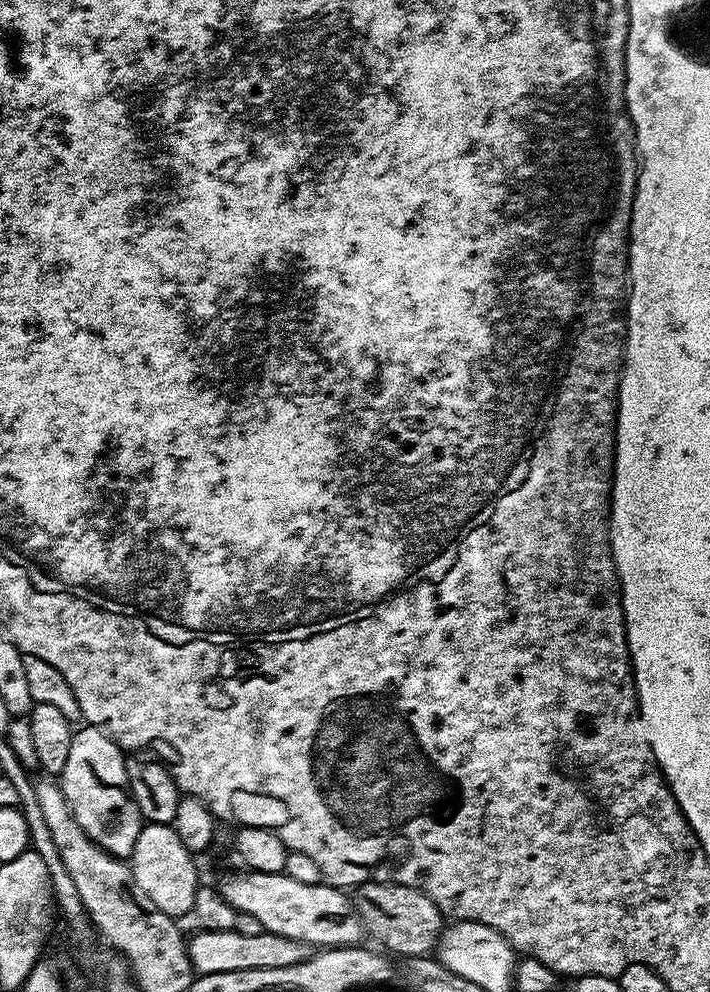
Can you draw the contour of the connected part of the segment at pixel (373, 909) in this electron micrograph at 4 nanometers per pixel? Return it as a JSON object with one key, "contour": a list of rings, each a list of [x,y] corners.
{"contour":[[[373,882],[361,887],[359,892],[360,900],[357,899],[356,909],[360,923],[363,924],[365,933],[377,940],[375,943],[381,949],[402,958],[435,953],[440,933],[446,927],[446,917],[429,896],[410,886],[387,882]]]}

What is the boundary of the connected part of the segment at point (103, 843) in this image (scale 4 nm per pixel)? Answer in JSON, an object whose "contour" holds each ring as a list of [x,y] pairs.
{"contour":[[[87,727],[73,735],[70,754],[66,766],[58,774],[58,783],[69,810],[88,837],[103,852],[128,858],[134,850],[134,842],[138,842],[142,817],[128,788],[126,756],[120,753],[121,745],[103,727]]]}

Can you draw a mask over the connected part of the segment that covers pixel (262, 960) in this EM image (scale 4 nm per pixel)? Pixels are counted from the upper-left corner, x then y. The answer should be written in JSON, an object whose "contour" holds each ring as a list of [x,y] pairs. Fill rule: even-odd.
{"contour":[[[196,930],[187,941],[188,957],[199,975],[222,974],[226,970],[278,970],[278,966],[294,966],[312,955],[313,945],[303,944],[282,934],[263,932],[257,935]]]}

